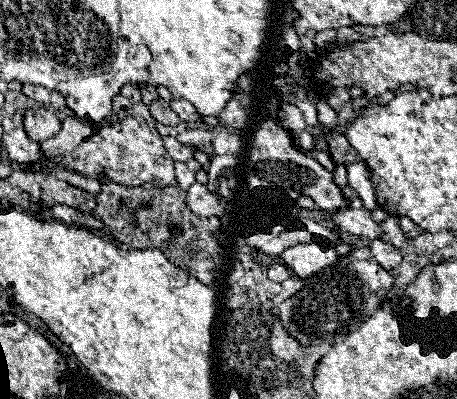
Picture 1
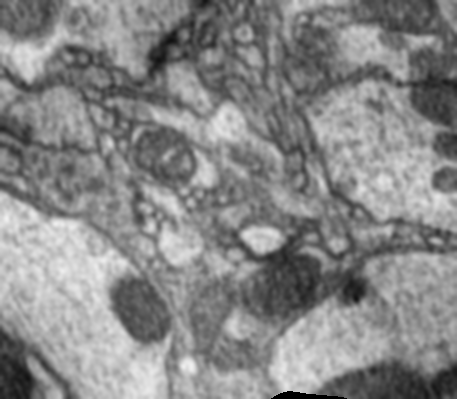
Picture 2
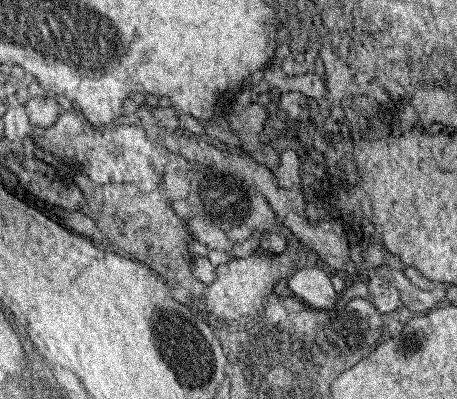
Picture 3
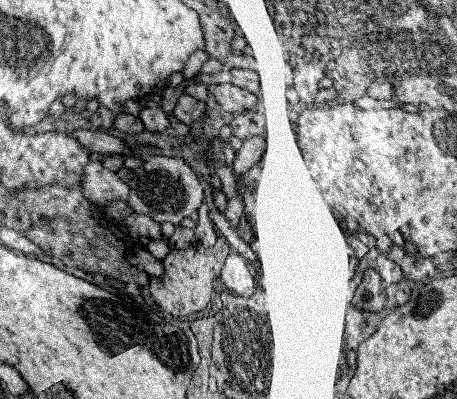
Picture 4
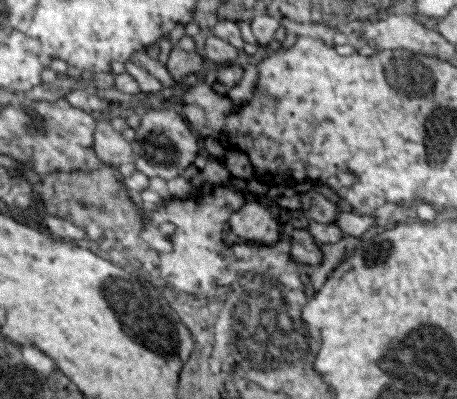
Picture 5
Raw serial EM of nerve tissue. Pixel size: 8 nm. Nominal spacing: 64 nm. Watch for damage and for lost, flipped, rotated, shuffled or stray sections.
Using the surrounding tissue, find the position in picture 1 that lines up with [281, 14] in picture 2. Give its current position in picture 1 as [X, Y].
[297, 30]

